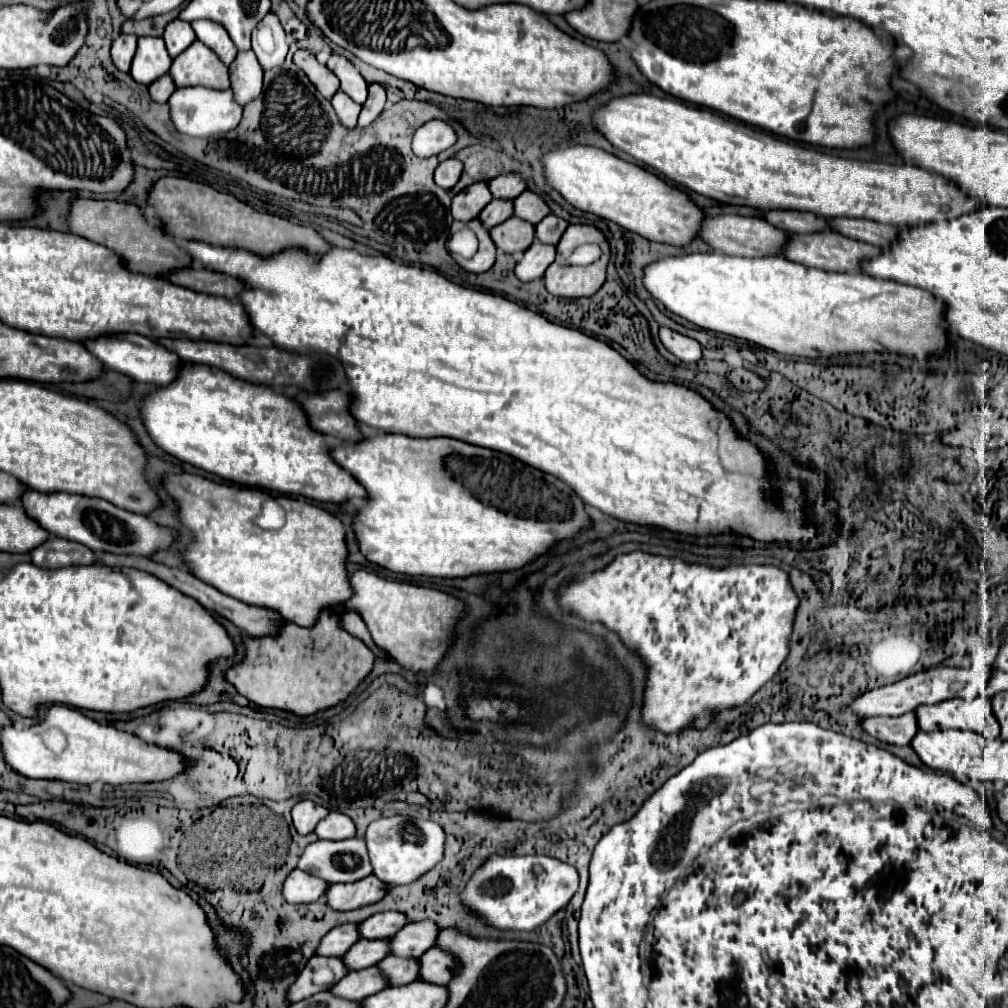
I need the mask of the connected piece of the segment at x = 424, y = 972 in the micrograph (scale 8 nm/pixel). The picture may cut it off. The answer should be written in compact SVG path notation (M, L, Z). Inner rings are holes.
M430 948L426 954L418 958L418 962L420 962L418 980L438 984L438 986L446 984L456 970L454 958L448 952L438 950L438 948Z

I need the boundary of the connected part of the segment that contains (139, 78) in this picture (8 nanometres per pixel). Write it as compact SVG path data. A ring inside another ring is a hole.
M138 38L138 50L132 60L130 76L138 84L152 84L160 76L168 74L172 58L164 46L162 38Z

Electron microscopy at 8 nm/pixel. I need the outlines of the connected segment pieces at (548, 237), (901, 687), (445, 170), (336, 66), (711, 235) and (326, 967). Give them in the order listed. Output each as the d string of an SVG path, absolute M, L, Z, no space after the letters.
M548 214L548 216L536 226L536 238L538 238L542 244L552 244L552 246L556 246L566 228L568 228L568 222L566 222L566 220L562 220L562 218L554 216L554 214Z
M930 668L924 672L918 672L914 676L908 676L900 682L876 688L876 690L868 690L860 696L856 696L848 710L858 716L860 720L864 718L872 718L872 716L902 716L906 712L912 712L916 706L920 704L936 704L936 702L944 702L950 698L976 698L978 692L982 688L986 688L990 680L990 670L962 670L962 668Z
M448 158L448 160L444 160L444 162L438 164L438 168L434 172L434 182L440 188L448 190L448 188L452 188L458 182L460 174L462 174L462 162L458 162L454 158Z
M332 54L330 60L326 62L326 66L338 76L340 80L340 90L346 92L354 102L364 104L366 102L366 94L368 94L368 84L364 82L364 78L360 76L360 72L344 58L338 54Z
M718 214L718 216L706 216L700 224L698 238L706 242L714 252L730 254L730 256L770 256L778 254L778 246L786 242L786 232L776 230L762 218L746 218L736 214Z
M314 956L306 964L306 968L300 972L300 976L290 984L290 990L286 992L286 998L290 1004L300 1002L316 992L328 990L334 986L340 978L348 974L346 966L340 958L322 958Z

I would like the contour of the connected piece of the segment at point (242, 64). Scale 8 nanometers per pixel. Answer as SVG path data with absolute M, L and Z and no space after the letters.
M252 50L238 52L230 64L230 88L242 108L262 94L262 66Z

